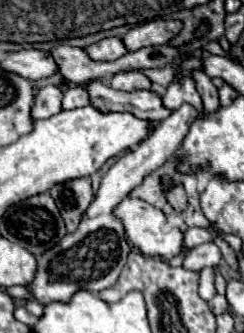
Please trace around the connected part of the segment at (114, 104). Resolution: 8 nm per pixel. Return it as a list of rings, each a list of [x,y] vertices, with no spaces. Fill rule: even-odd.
[[[100,80],[90,82],[86,88],[90,92],[90,102],[104,112],[132,112],[138,118],[154,122],[162,122],[172,114],[172,110],[162,106],[162,96],[158,96],[154,90],[122,92],[102,84]]]

